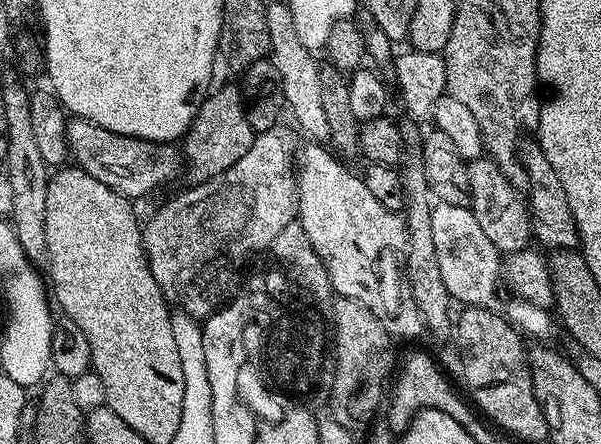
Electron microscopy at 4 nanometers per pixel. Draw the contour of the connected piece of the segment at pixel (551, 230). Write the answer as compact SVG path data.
M537 141L518 142L510 151L512 165L527 172L528 189L526 197L530 207L530 218L533 223L533 238L539 246L553 251L556 249L572 249L578 245L578 231L574 215L566 200L562 182L556 176L554 168L546 160L542 145Z

